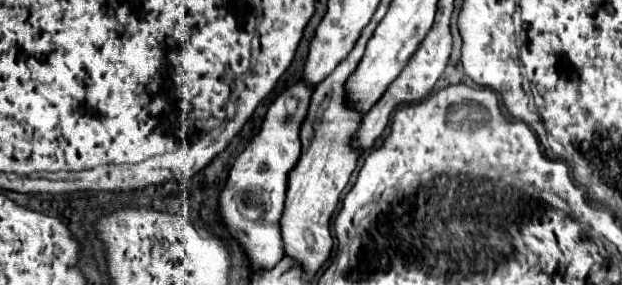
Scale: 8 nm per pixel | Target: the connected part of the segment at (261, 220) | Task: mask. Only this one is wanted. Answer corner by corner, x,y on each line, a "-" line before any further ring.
299,80
283,90
277,100
269,106
261,130
247,148
235,158
227,184
221,192
221,214
223,222
231,234
245,248
251,268
273,268
275,262
283,258
283,236
279,234
279,218
283,216
285,196
287,196
287,174
291,166
299,162
299,126
307,116
307,106
311,102
313,86

